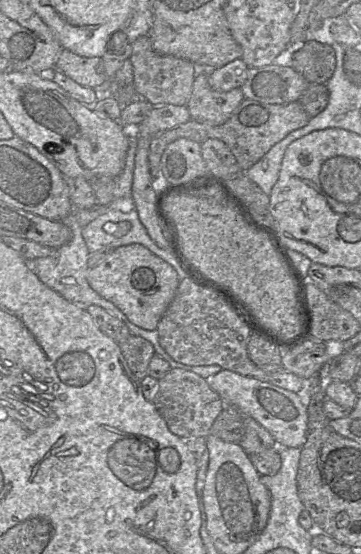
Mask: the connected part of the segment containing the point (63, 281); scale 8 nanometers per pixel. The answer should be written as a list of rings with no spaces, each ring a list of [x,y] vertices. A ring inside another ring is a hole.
[[[74,209],[72,212],[62,221],[65,226],[67,226],[71,231],[70,240],[63,246],[55,249],[53,254],[47,257],[37,258],[34,260],[29,260],[29,267],[37,275],[42,283],[48,286],[50,289],[54,290],[60,294],[63,298],[77,306],[85,309],[85,307],[90,305],[95,305],[103,308],[109,314],[121,320],[129,329],[132,335],[139,336],[147,341],[149,341],[155,350],[155,353],[159,355],[162,359],[169,363],[172,369],[182,369],[198,374],[202,378],[206,379],[210,376],[215,375],[220,372],[222,368],[218,365],[208,365],[208,366],[189,366],[173,360],[169,354],[161,347],[158,340],[157,330],[147,331],[145,329],[139,328],[138,326],[131,323],[123,312],[121,312],[114,304],[104,299],[98,295],[88,284],[87,275],[89,268],[87,266],[87,258],[89,255],[89,250],[82,237],[82,228],[78,224],[78,210]]]

